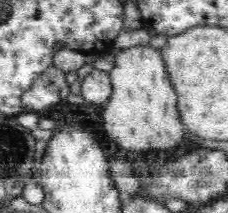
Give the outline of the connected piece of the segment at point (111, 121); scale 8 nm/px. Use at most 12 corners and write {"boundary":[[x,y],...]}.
{"boundary":[[160,49],[115,56],[100,131],[170,152],[184,130]]}

